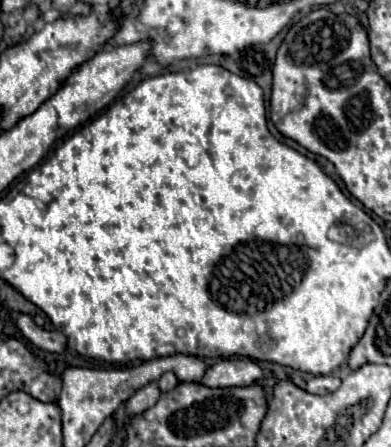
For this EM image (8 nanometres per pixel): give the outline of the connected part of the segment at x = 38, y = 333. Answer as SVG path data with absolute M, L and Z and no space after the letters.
M18 314L16 316L16 324L20 328L20 332L38 348L46 350L46 352L64 352L66 344L68 344L68 338L62 334L62 332L48 332L44 328L38 328L34 324L34 320L26 314Z

